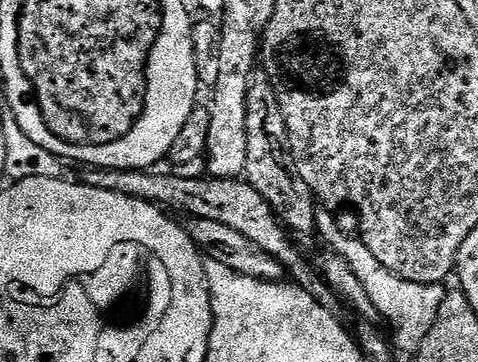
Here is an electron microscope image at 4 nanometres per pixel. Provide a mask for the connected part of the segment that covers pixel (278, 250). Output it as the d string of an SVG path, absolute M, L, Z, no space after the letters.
M85 167L80 170L80 182L87 186L95 187L101 190L110 190L113 193L125 194L128 197L139 198L141 201L147 201L149 204L156 204L158 206L173 210L179 209L186 211L186 216L199 217L223 223L235 231L239 231L247 238L255 241L265 253L277 260L288 276L301 289L307 291L311 299L325 311L340 316L342 314L343 302L336 292L327 284L323 277L317 272L316 268L303 257L302 253L297 249L296 245L287 238L288 232L281 224L280 218L274 213L273 209L265 199L255 191L248 181L240 178L210 178L202 175L202 177L185 177L183 175L169 175L167 173L153 173L157 171L150 170L132 170L132 169L99 169L96 167Z

